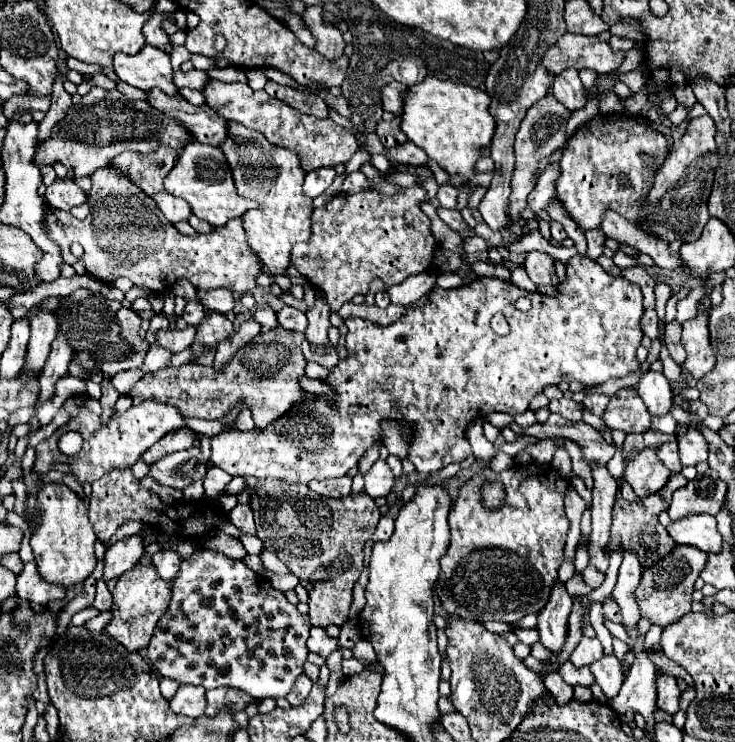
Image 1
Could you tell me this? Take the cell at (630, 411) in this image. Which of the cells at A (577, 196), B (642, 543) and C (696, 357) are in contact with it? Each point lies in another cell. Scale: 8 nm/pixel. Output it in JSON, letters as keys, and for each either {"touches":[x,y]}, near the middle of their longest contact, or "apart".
{"A":"apart","B":"apart","C":"apart"}

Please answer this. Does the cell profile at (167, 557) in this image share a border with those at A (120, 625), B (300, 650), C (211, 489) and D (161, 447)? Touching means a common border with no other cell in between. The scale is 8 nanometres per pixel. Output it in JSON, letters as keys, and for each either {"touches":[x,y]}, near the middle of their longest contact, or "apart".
{"A":{"touches":[158,574]},"B":{"touches":[178,570]},"C":"apart","D":"apart"}

